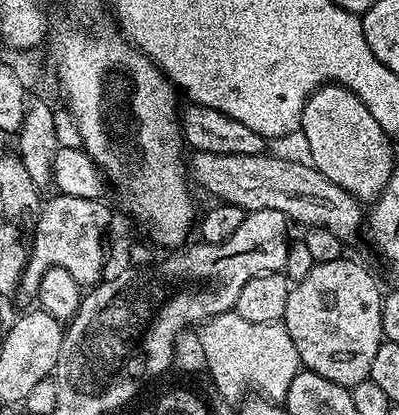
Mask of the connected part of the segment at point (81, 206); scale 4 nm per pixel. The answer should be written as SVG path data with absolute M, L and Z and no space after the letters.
M53 194L41 205L37 225L29 245L29 255L25 261L23 278L17 287L16 303L36 301L39 282L43 274L51 268L62 268L82 286L93 286L106 275L105 235L109 232L109 208L104 199L71 198Z

